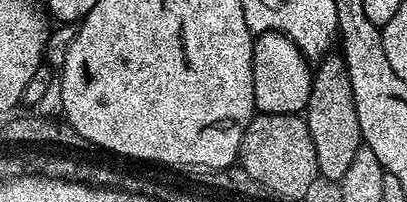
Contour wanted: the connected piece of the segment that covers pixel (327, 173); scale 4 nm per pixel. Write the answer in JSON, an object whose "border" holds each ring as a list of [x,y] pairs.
{"border":[[[330,53],[316,64],[303,118],[315,145],[318,176],[339,181],[350,168],[356,151],[363,145],[359,113],[355,113],[355,93],[351,89],[351,77],[340,54]]]}

